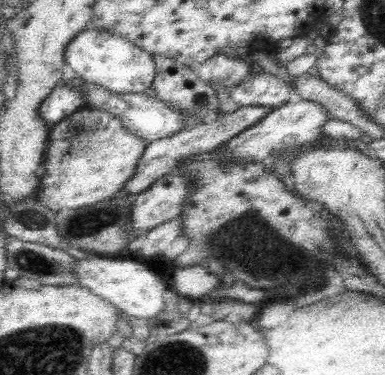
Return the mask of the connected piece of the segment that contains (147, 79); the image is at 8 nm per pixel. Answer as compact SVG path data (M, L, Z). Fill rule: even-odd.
M89 26L66 44L64 60L69 73L116 94L142 93L153 86L152 80L156 74L152 56L144 49L111 30Z

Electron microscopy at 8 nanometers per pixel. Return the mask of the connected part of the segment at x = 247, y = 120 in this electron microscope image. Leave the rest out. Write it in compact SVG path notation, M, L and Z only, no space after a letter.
M247 106L247 107L228 107L216 119L210 120L208 123L200 123L192 128L182 128L166 138L147 142L147 146L142 152L136 164L134 174L124 182L122 191L131 196L138 196L144 192L153 182L156 182L161 176L170 173L174 168L174 164L182 158L182 156L192 156L195 153L212 152L216 148L224 146L231 138L237 134L244 132L244 129L250 128L256 121L262 120L270 111L276 108L271 106Z

